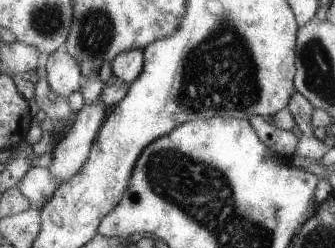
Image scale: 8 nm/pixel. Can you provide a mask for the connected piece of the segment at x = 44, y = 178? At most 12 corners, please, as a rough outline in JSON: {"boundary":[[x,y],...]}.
{"boundary":[[33,165],[16,186],[41,211],[60,185]]}

